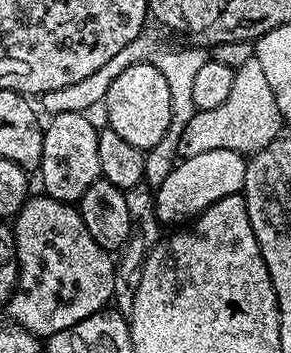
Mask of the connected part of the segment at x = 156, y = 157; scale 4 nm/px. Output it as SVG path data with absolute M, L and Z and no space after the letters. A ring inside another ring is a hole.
M146 25L141 30L135 40L129 44L114 58L107 60L98 72L93 72L91 76L78 82L78 84L68 85L67 88L53 89L51 92L43 93L39 96L39 106L48 115L62 114L63 112L75 111L84 113L91 110L95 104L100 105L106 96L111 83L125 68L131 67L132 64L147 62L152 66L158 67L164 77L166 77L167 88L170 89L171 95L171 122L168 124L167 132L163 134L163 139L159 144L155 144L145 153L144 174L145 182L149 186L156 188L163 180L170 175L173 167L179 158L178 144L183 135L183 130L190 123L196 114L194 104L194 86L195 79L199 76L199 71L209 60L208 53L199 46L191 44L185 48L171 46L163 42L158 34L159 31L154 25Z

